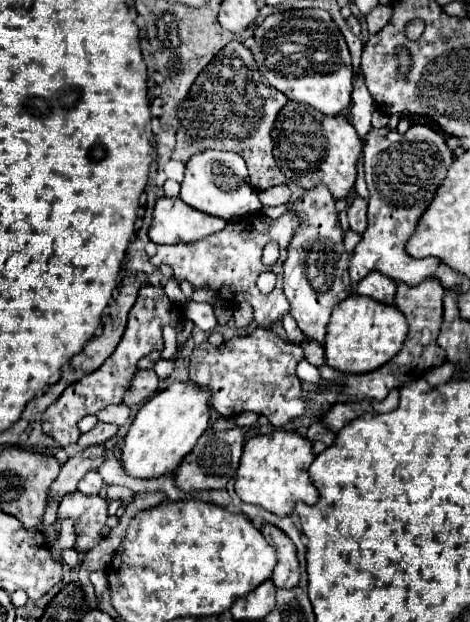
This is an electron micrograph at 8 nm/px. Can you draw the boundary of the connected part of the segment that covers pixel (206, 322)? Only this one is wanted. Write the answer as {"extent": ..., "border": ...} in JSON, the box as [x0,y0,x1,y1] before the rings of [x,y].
{"extent":[187,303,217,331],"border":[[[187,303],[187,317],[203,331],[213,331],[217,327],[217,319],[211,303]]]}

